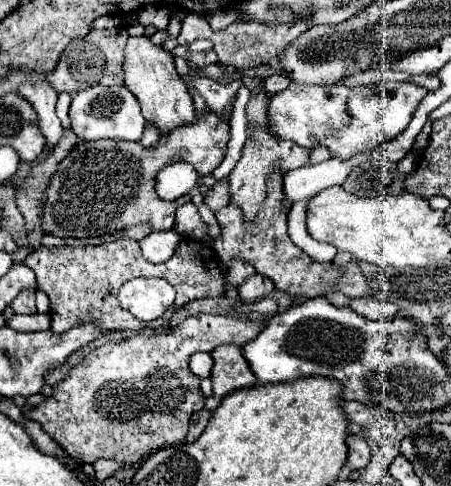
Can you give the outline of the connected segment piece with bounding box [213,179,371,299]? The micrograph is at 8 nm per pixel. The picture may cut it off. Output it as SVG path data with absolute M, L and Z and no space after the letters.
M273 179L269 183L269 195L265 203L261 205L261 211L257 213L257 219L245 227L241 223L241 211L237 207L227 205L221 211L215 213L215 219L219 219L219 229L221 235L215 239L213 249L217 251L217 257L229 268L229 263L240 258L245 263L253 265L259 275L269 277L279 291L285 291L295 297L319 297L329 293L331 289L337 289L345 293L349 299L359 299L359 297L371 297L371 287L367 285L367 279L363 271L357 267L357 263L349 263L345 271L341 271L335 263L317 263L313 261L305 251L301 251L287 235L287 211L281 209L281 179Z

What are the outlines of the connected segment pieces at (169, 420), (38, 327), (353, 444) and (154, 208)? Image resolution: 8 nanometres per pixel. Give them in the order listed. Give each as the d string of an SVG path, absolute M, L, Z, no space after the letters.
M195 315L195 317L189 317L185 319L183 323L179 323L171 333L165 333L165 335L137 335L137 337L131 337L131 339L125 339L125 341L117 341L117 343L105 343L103 347L91 351L79 365L75 365L71 371L69 371L69 377L65 381L61 381L55 389L53 389L53 395L47 397L37 409L33 411L25 411L25 417L41 423L41 427L77 461L77 463L95 463L97 459L117 459L121 463L141 463L143 459L147 459L147 455L153 455L155 451L161 451L165 447L171 447L175 443L181 443L185 441L187 437L187 427L189 427L189 419L195 411L203 409L203 403L205 403L205 395L203 391L199 389L199 377L195 377L191 371L189 371L189 357L197 351L206 351L211 353L213 347L217 347L217 343L237 343L239 347L251 339L255 339L259 335L259 331L263 329L263 319L245 319L245 317L237 317L237 315Z
M11 313L11 315L5 315L5 321L15 331L45 331L45 329L49 329L49 315L41 315L41 313L35 313L35 315Z
M349 435L347 437L347 447L349 447L349 459L347 467L349 469L363 469L369 463L369 445L361 435Z
M207 113L203 117L197 117L195 125L181 127L173 131L173 135L161 137L157 145L145 149L141 143L131 141L117 141L117 139L99 139L99 141L87 141L79 143L71 149L71 153L59 163L55 175L51 177L51 183L45 191L45 201L41 207L41 229L55 237L101 237L107 233L121 231L125 227L137 225L137 223L151 223L155 231L165 231L173 227L175 221L175 209L179 205L185 205L191 201L191 195L183 195L177 201L161 201L161 197L155 193L155 175L161 167L169 165L169 159L173 155L179 157L179 161L187 161L195 165L199 175L209 175L211 171L223 161L229 141L229 125L219 119L213 113Z

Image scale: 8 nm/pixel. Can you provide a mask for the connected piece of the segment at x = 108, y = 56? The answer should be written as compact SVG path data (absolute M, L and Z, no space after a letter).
M125 27L117 29L99 29L89 31L85 37L73 39L65 51L61 53L61 59L57 61L57 67L49 73L43 73L43 79L51 83L51 87L57 93L77 93L83 89L89 89L93 85L123 85L123 59L125 59Z

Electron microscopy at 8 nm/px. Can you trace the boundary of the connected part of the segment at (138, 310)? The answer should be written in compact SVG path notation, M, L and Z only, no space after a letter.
M131 279L119 291L119 303L137 319L159 319L175 301L173 287L165 279Z

